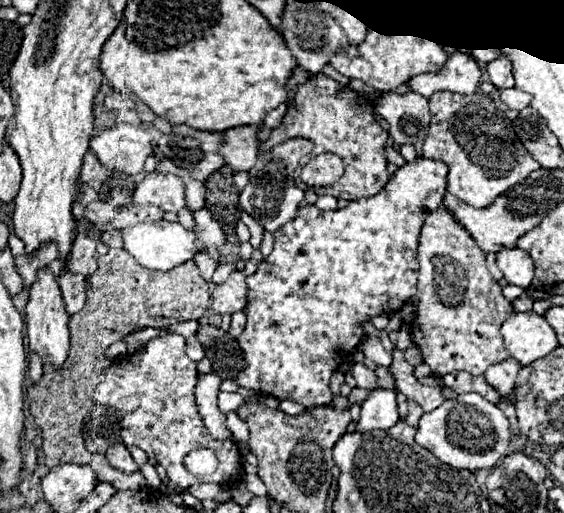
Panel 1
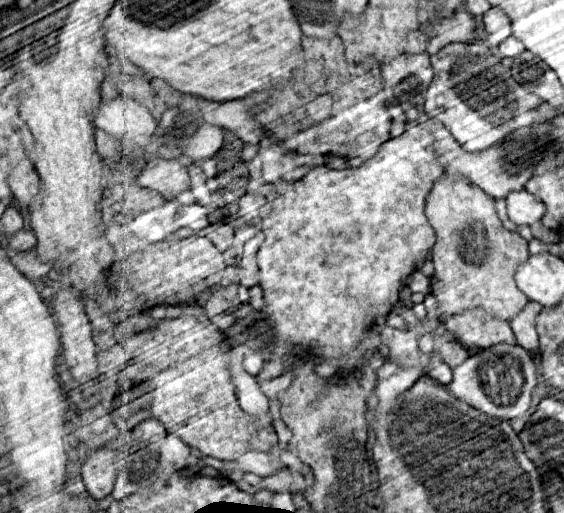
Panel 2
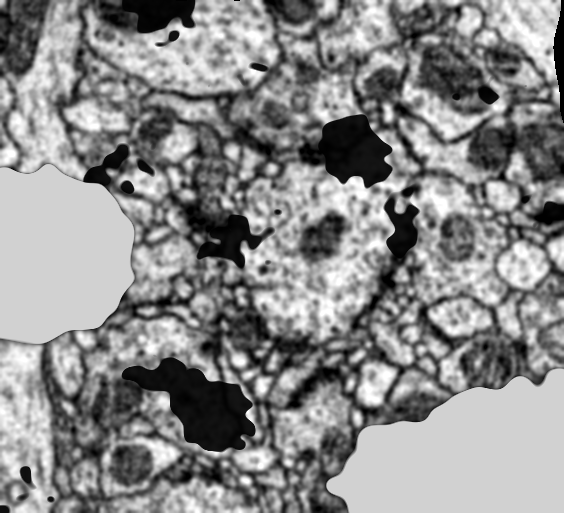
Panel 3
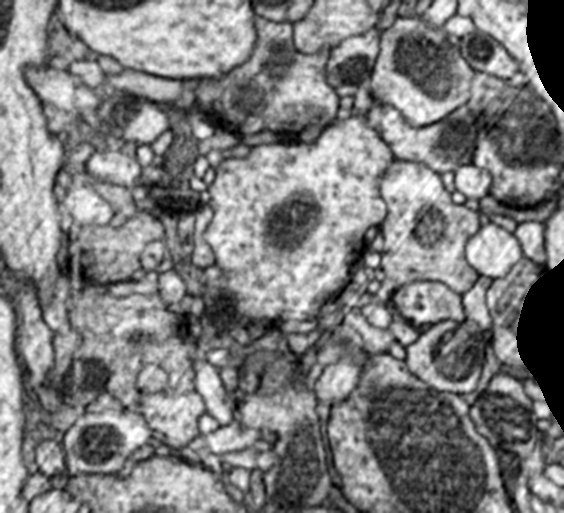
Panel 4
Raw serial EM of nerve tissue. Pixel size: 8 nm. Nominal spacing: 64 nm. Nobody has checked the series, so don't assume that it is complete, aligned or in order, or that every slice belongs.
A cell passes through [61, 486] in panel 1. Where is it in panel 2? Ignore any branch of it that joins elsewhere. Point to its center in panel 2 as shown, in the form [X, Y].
[99, 472]

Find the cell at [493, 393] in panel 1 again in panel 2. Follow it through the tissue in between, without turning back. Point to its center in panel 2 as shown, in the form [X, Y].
[476, 329]

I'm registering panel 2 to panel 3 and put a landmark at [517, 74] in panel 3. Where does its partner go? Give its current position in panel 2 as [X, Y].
[542, 86]

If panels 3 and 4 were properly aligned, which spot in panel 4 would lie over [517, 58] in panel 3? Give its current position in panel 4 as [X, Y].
[490, 45]

